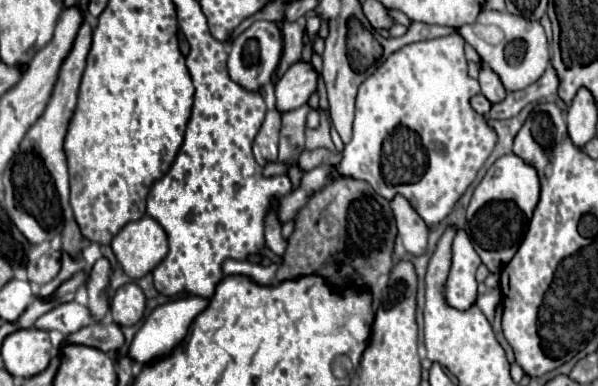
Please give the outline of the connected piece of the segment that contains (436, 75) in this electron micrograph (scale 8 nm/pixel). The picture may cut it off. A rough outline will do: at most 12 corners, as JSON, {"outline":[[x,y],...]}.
{"outline":[[459,34],[359,86],[353,140],[303,172],[279,224],[339,176],[429,228],[497,144]]}

